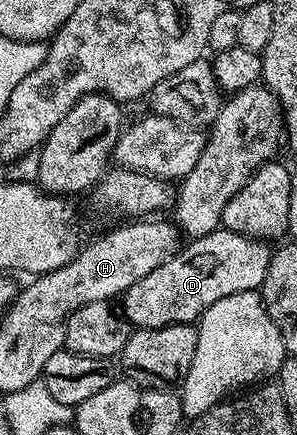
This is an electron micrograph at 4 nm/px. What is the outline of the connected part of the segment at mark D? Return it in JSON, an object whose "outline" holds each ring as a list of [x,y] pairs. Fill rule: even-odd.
{"outline":[[[218,227],[215,231],[196,236],[188,246],[180,247],[179,251],[171,256],[164,264],[157,266],[141,282],[133,282],[129,290],[125,290],[121,297],[122,315],[135,328],[160,328],[170,324],[195,324],[213,302],[221,302],[221,298],[229,298],[229,294],[237,294],[245,290],[259,290],[263,287],[263,279],[269,270],[273,252],[266,248],[262,239],[254,236],[242,236],[236,232],[230,232],[228,228]]]}

